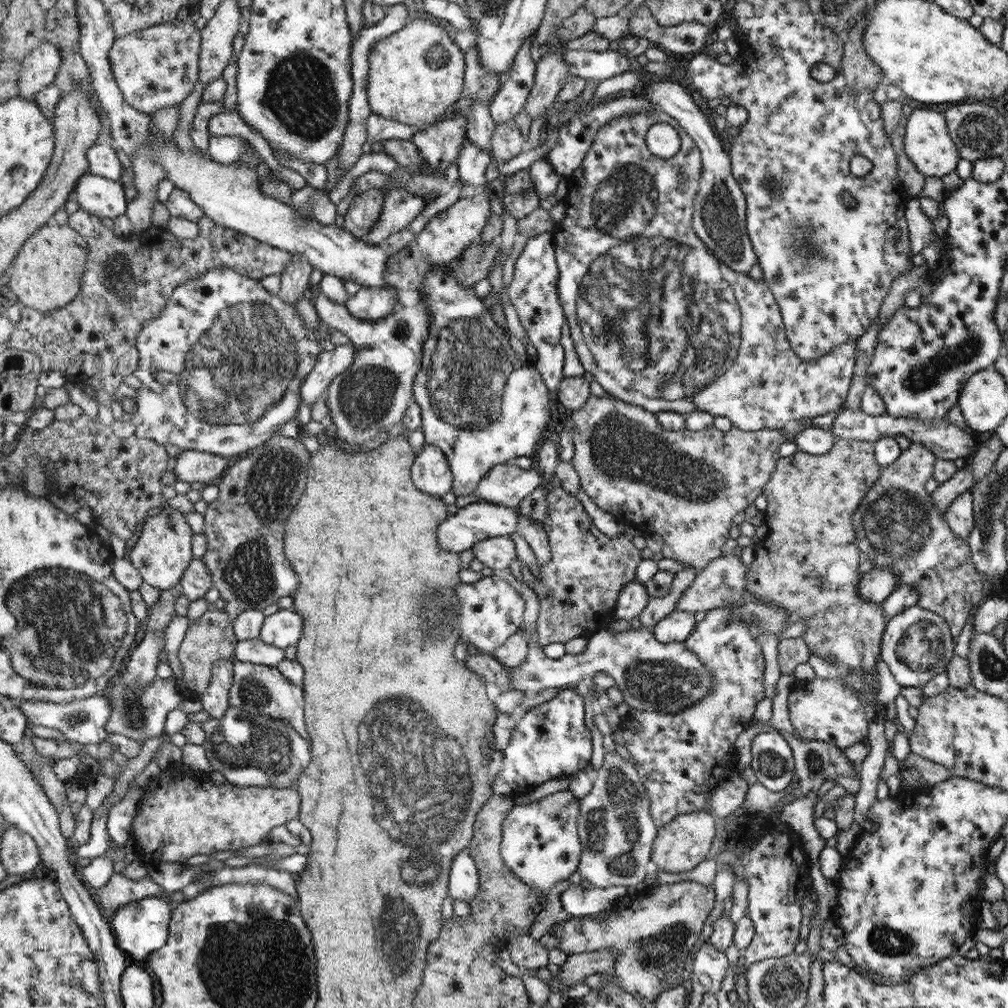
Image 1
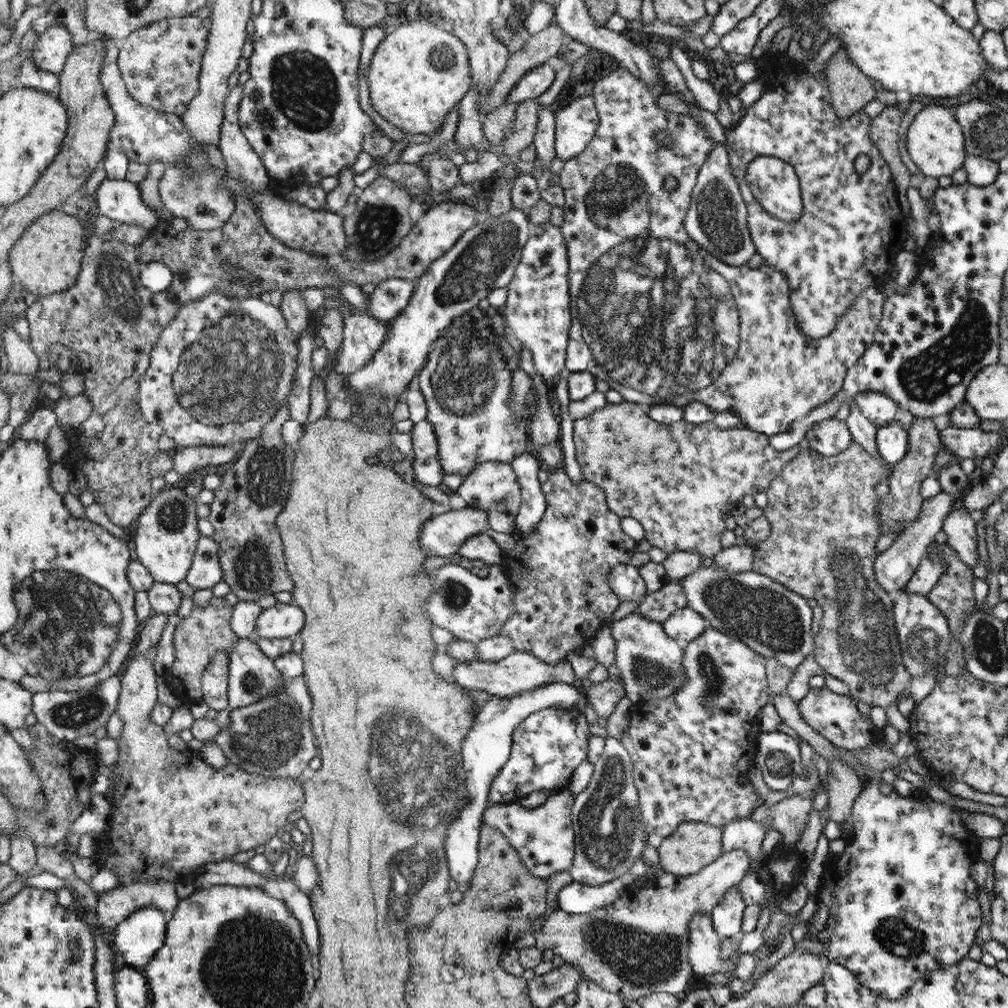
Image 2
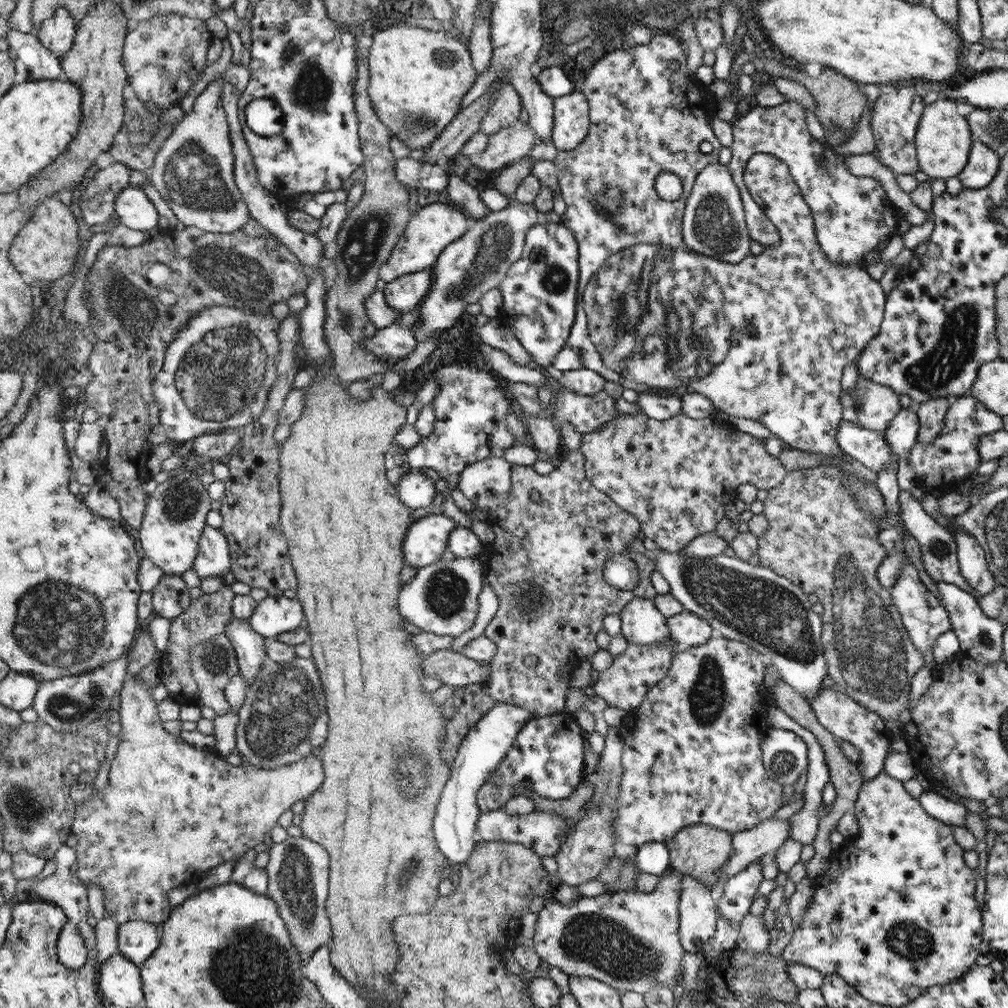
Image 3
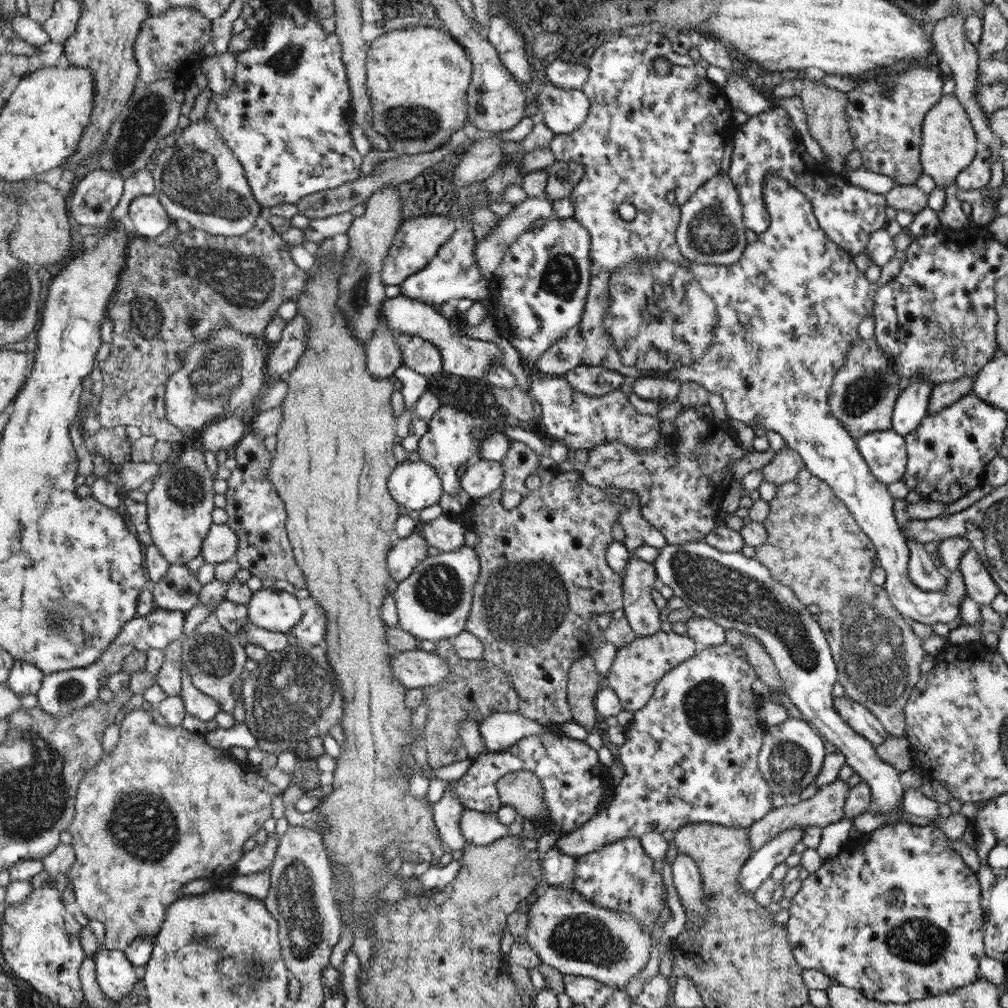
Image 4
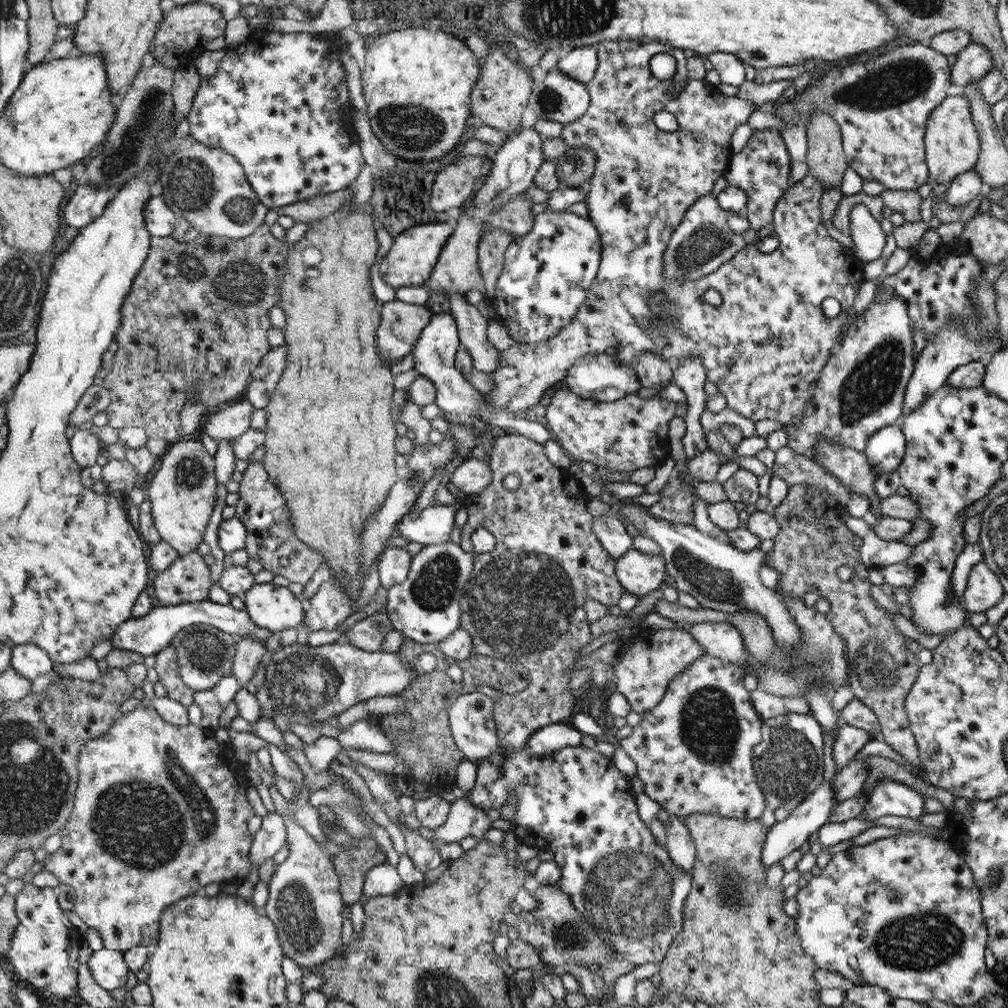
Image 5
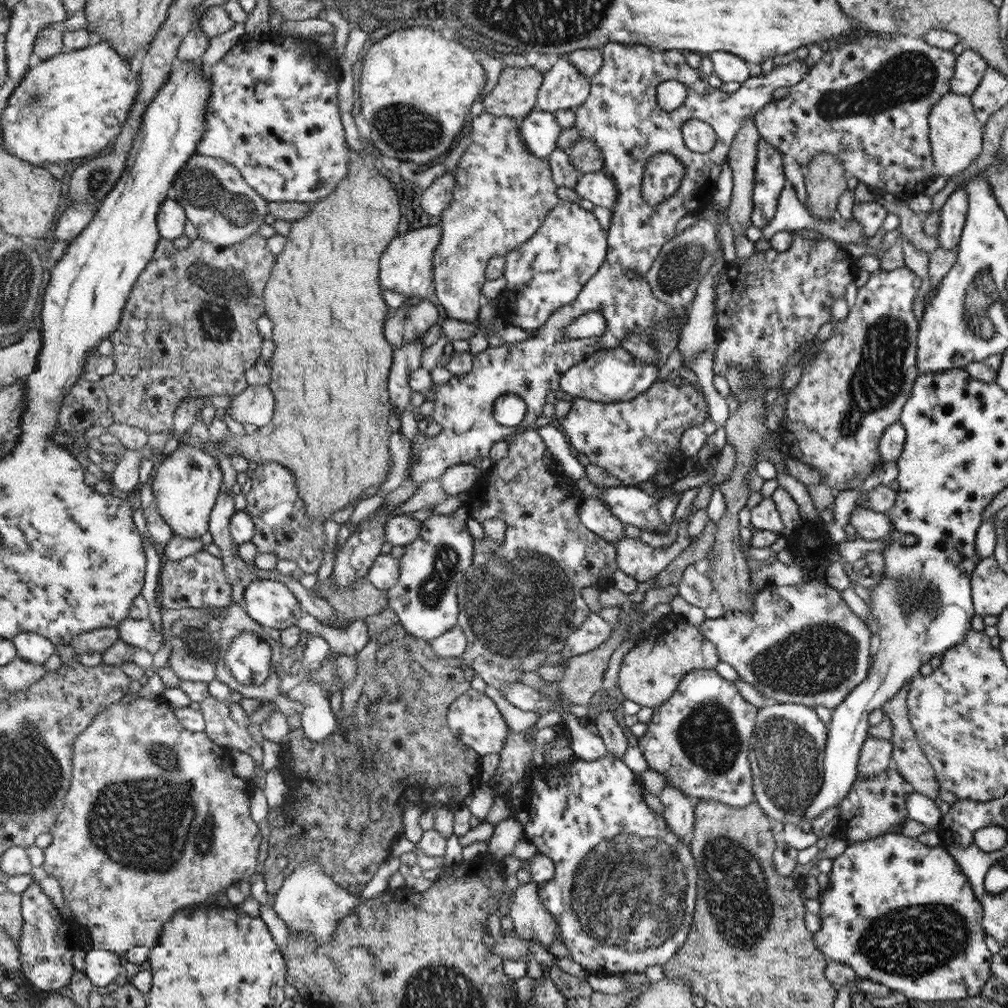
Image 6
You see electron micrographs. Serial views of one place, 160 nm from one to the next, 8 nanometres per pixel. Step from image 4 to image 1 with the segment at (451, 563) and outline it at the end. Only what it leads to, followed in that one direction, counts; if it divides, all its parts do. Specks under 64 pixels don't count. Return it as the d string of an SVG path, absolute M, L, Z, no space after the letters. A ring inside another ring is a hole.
M491 574L488 577L482 577L474 584L464 584L462 582L456 585L456 592L460 599L459 618L456 620L456 627L460 630L455 631L457 637L461 640L469 640L472 648L481 652L491 654L499 646L502 646L508 638L522 628L522 616L524 616L524 598L506 582L502 580L500 574Z

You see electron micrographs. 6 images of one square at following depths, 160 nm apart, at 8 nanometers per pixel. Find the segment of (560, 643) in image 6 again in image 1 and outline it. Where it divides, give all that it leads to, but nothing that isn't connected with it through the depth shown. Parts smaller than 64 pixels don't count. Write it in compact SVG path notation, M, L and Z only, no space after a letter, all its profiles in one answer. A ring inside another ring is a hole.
M562 486L550 487L546 495L548 517L543 529L548 537L551 561L540 564L538 579L552 590L550 597L539 600L536 628L542 648L552 642L565 643L572 638L587 638L606 630L615 618L620 591L632 582L643 560L641 550L632 546L624 535L608 538L602 534L576 496Z

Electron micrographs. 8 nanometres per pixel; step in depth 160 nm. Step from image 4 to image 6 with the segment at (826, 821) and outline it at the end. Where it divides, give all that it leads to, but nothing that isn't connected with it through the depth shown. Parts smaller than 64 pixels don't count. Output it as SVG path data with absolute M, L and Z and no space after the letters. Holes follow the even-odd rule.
M868 737L859 754L857 779L868 778L888 769L892 765L892 749L891 740Z

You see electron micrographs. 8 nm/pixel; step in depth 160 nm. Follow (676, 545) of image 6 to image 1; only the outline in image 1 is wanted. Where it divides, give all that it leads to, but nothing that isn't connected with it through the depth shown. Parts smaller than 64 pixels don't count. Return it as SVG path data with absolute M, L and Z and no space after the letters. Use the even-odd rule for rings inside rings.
M511 572L507 578L512 586L516 586L516 590L520 590L520 594L524 594L524 598L528 598L528 618L524 618L527 656L520 666L506 667L507 675L511 676L511 690L534 694L548 688L566 689L580 682L580 679L588 682L596 672L606 672L614 678L623 701L633 709L642 712L658 710L666 714L680 713L711 693L715 679L699 655L688 650L684 643L660 642L651 628L631 628L630 631L614 634L600 630L586 638L587 647L582 654L566 653L558 659L549 658L542 652L536 628L540 598Z

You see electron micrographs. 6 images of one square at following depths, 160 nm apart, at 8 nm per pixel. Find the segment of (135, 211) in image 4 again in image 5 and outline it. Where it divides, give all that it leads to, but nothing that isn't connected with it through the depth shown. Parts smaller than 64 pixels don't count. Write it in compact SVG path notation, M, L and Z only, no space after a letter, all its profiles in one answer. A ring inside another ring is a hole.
M163 195L150 198L144 208L144 215L147 230L152 237L170 237L174 230L176 214L167 205Z

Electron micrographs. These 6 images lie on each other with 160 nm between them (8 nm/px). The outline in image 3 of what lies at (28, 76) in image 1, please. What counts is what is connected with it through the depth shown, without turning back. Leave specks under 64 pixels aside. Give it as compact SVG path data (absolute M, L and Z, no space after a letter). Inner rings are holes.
M61 6L54 18L46 20L38 32L40 41L58 56L66 56L76 45L79 22L68 8Z

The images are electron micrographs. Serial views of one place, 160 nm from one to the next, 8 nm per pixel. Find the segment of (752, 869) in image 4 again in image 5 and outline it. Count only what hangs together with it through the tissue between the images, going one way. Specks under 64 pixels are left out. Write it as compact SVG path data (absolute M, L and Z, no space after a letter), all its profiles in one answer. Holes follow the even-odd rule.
M831 779L830 781L820 783L814 793L792 810L788 818L781 822L776 821L770 827L766 842L763 846L763 865L769 867L777 862L781 862L781 860L786 858L791 852L799 850L800 846L802 846L808 838L814 837L817 830L822 829L824 824L826 824L826 820L828 820L830 810L832 810L834 803L838 802L835 800L835 787L833 779Z

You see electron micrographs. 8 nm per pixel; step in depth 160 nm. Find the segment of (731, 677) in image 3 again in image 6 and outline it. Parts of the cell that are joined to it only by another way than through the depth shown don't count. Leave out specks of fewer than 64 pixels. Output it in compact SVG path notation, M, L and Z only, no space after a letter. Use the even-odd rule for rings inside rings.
M694 669L663 705L653 708L646 732L638 738L637 747L646 759L649 771L661 772L667 784L679 788L690 799L717 800L728 806L744 808L754 802L750 761L750 742L754 736L759 709L744 700L737 686L724 679L715 669Z

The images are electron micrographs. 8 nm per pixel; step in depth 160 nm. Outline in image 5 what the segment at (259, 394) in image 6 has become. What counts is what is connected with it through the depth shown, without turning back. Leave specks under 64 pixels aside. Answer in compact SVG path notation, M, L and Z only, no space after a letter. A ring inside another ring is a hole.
M245 394L229 407L215 411L205 424L205 433L220 441L238 439L250 427L250 415L255 410Z

